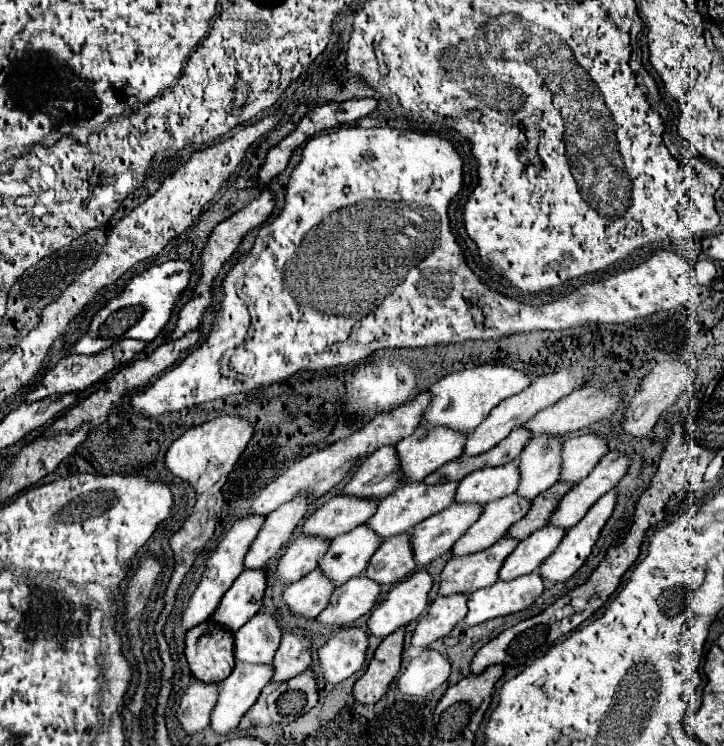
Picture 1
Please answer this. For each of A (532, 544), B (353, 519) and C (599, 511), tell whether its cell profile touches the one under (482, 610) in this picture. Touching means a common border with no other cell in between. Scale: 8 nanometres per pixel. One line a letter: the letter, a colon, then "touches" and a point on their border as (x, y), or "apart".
A: touches (517, 577)
B: apart
C: touches (541, 578)

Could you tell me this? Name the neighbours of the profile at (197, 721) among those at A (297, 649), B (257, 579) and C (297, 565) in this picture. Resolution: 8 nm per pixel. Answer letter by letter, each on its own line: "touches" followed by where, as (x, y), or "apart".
A: apart
B: apart
C: apart

